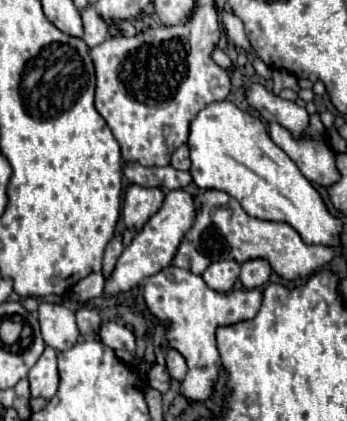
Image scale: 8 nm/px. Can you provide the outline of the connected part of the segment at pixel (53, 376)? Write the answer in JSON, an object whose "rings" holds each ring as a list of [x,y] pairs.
{"rings":[[[46,347],[38,363],[28,373],[30,395],[32,399],[44,397],[50,399],[58,391],[58,369],[56,369],[56,351]]]}

